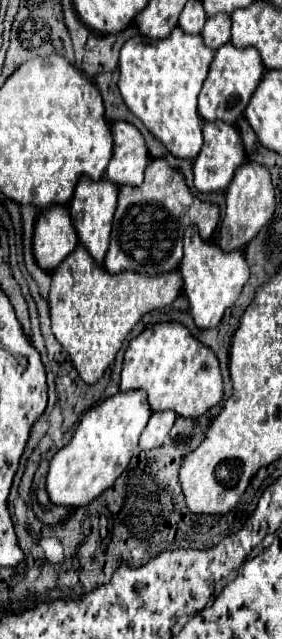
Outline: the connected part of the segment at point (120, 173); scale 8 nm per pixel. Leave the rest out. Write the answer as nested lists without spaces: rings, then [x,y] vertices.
[[[113,122],[113,156],[107,166],[107,180],[117,186],[139,186],[143,182],[143,170],[149,164],[147,144],[141,132],[129,122]]]

